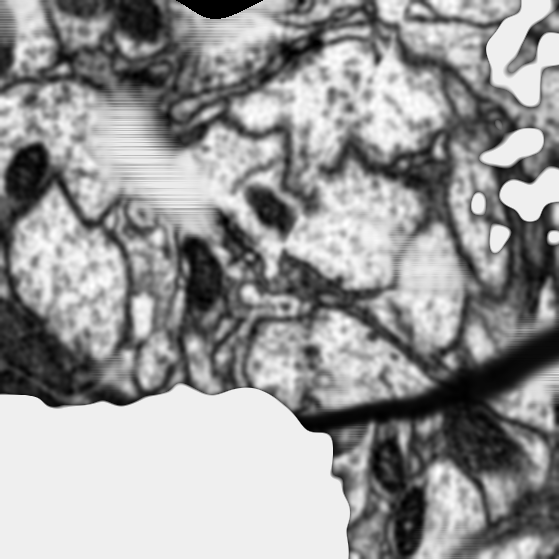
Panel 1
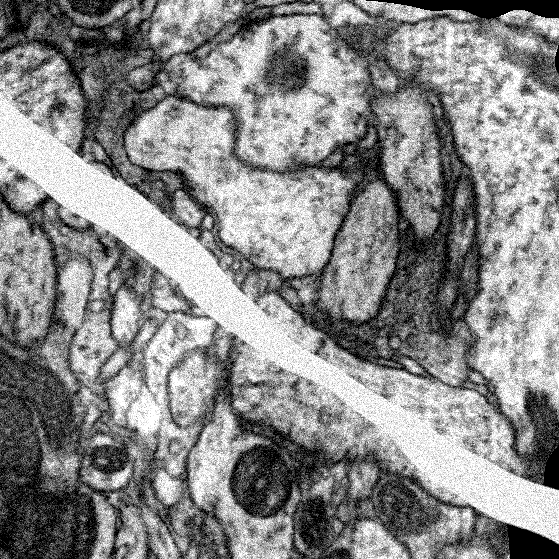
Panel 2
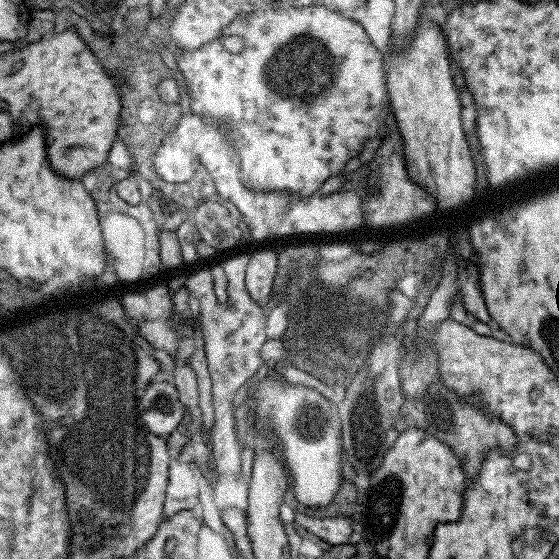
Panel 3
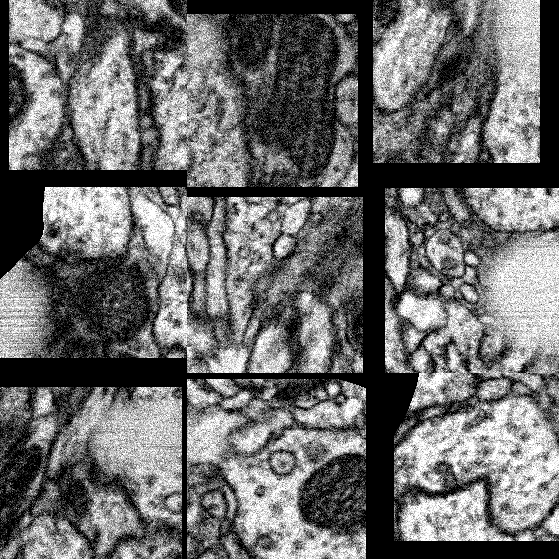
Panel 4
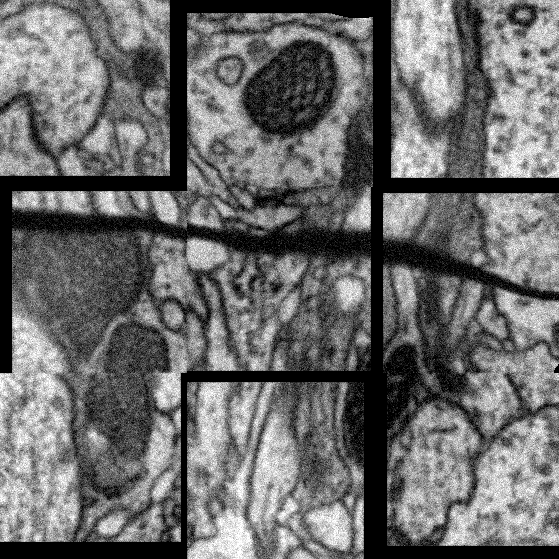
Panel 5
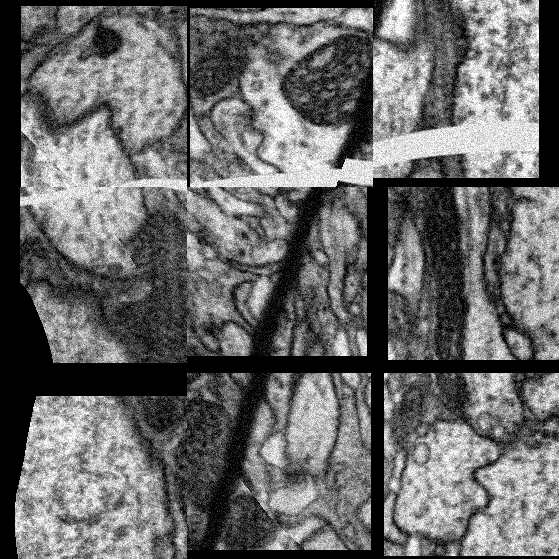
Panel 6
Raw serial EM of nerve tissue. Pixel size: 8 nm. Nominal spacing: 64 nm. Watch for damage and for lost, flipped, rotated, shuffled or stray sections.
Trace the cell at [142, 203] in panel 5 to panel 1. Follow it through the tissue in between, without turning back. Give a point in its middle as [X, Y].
[141, 214]

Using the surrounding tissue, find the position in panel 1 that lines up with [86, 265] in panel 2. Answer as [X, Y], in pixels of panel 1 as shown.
[156, 269]

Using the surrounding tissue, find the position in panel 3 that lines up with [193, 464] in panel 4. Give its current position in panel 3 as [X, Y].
[146, 57]

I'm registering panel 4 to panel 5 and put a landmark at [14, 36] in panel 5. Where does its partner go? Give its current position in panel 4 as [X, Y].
[484, 416]

